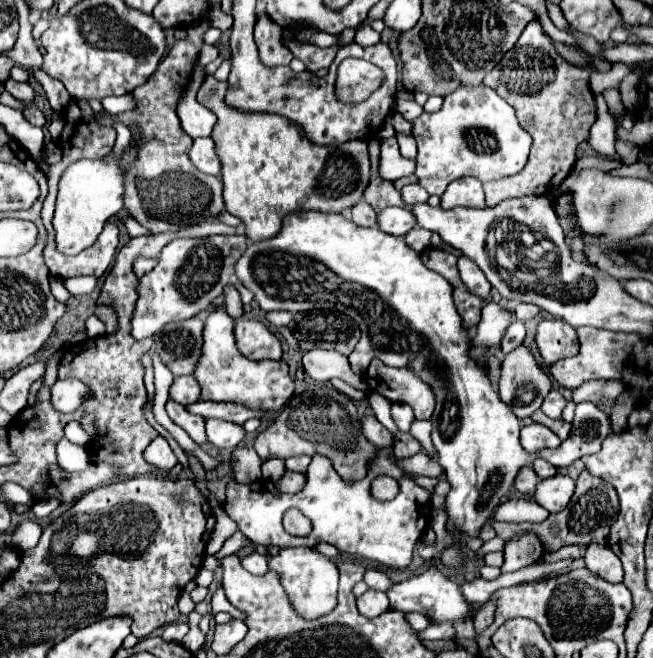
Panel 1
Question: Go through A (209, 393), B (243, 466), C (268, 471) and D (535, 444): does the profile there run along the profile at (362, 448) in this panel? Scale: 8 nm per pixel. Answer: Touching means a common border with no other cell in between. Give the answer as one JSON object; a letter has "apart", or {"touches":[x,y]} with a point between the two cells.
{"A":{"touches":[285,404]},"B":{"touches":[257,454]},"C":{"touches":[274,456]},"D":"apart"}

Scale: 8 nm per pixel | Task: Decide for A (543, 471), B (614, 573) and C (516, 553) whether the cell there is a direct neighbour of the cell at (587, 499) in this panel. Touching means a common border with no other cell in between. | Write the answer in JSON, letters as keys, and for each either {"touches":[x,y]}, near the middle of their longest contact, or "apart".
{"A":"apart","B":{"touches":[596,542]},"C":{"touches":[529,532]}}

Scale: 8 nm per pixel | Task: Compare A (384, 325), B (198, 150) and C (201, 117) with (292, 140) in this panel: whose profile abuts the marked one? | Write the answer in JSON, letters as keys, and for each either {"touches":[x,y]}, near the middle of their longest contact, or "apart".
{"A":{"touches":[293,212]},"B":{"touches":[216,154]},"C":{"touches":[205,106]}}

